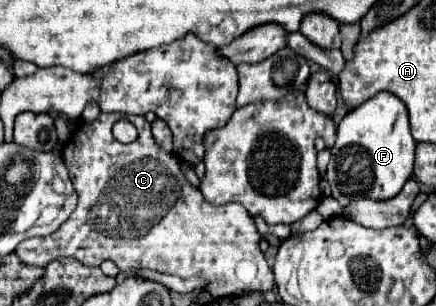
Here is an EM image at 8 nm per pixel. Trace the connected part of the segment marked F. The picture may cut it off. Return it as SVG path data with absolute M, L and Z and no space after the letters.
M381 91L359 107L351 109L337 127L337 141L331 149L327 181L331 195L341 207L353 199L389 199L401 191L411 177L415 159L415 141L409 129L405 103L393 93Z

